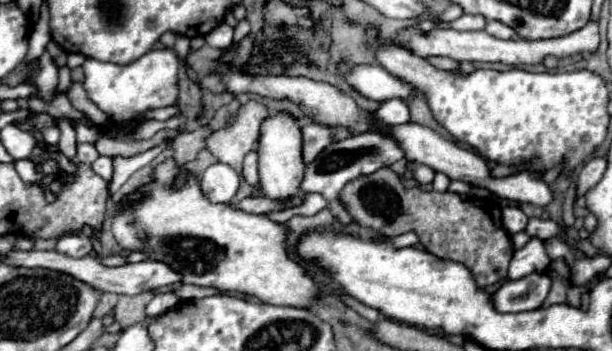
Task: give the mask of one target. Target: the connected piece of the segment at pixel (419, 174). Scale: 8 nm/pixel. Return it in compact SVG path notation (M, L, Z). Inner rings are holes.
M407 162L407 170L413 172L413 178L419 182L419 184L429 184L433 180L433 170L425 164L419 164L419 162Z

